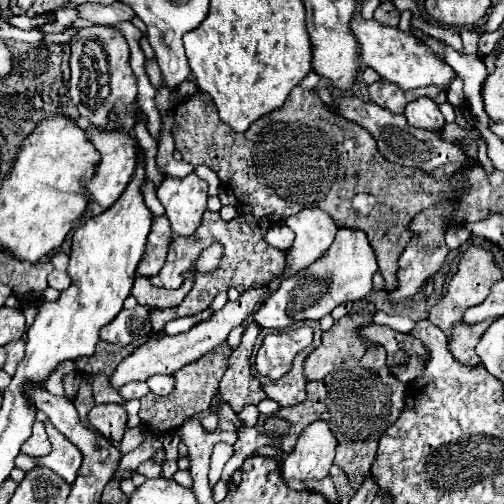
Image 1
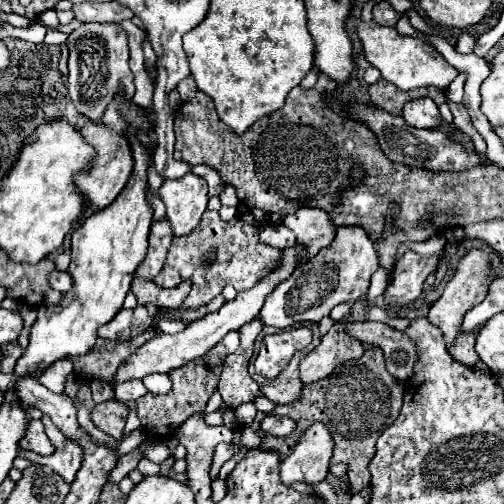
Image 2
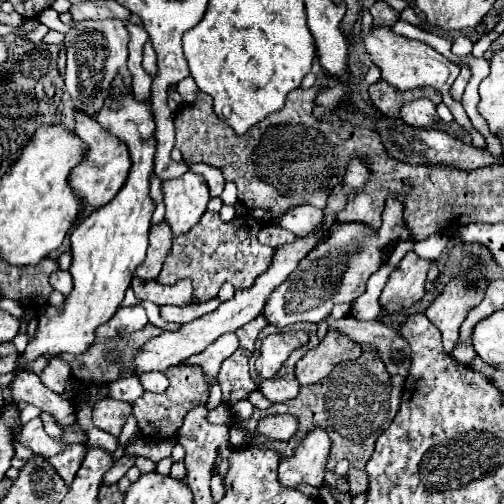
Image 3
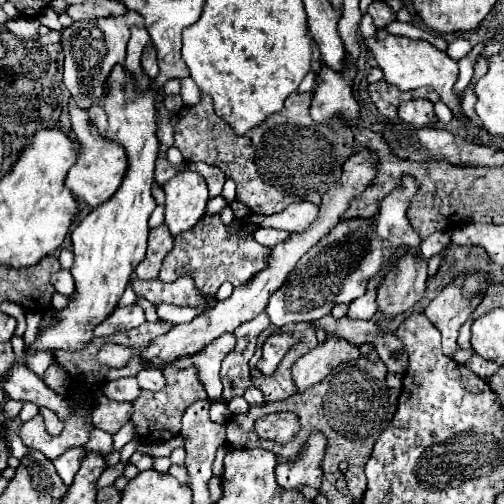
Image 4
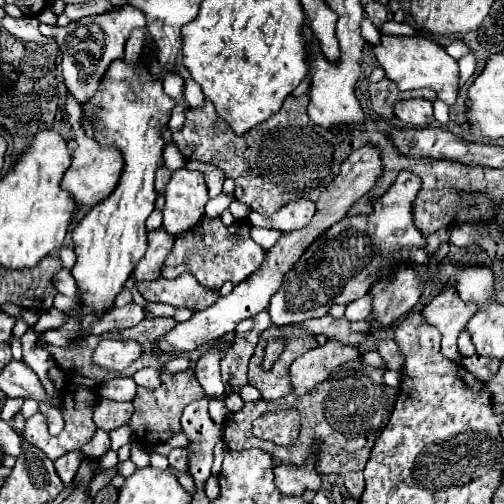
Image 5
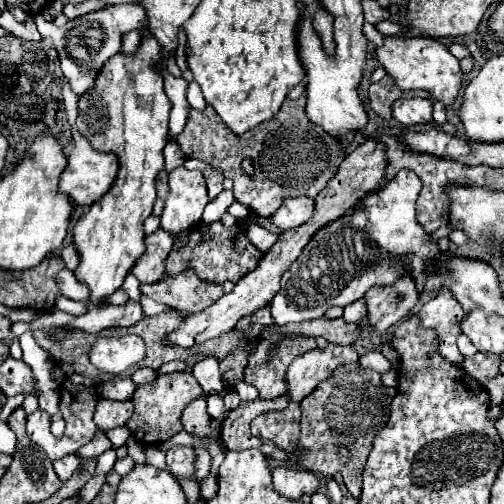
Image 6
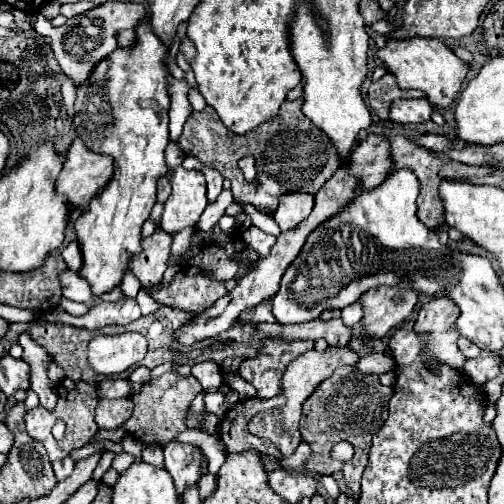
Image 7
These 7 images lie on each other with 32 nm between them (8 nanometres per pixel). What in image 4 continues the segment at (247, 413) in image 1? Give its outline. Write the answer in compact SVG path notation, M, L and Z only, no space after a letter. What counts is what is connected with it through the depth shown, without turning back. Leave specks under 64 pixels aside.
M235 397L232 400L226 402L226 404L232 415L246 414L250 407L250 404L248 404L243 397Z

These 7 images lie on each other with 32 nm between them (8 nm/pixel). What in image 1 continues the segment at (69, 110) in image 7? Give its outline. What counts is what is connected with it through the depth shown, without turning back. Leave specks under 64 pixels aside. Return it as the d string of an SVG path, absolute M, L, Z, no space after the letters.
M88 126L86 130L88 140L94 144L94 148L100 152L100 162L96 164L96 172L92 178L84 180L86 192L90 192L92 202L100 204L102 208L110 208L118 196L124 192L126 184L130 182L134 168L136 168L136 138L132 138L126 132L100 132L100 128Z

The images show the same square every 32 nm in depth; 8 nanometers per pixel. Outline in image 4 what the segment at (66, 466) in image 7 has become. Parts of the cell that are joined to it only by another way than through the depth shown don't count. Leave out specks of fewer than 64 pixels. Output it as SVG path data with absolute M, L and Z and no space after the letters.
M70 448L68 452L64 452L62 456L58 456L58 458L52 462L52 464L56 466L58 476L64 480L66 486L72 484L72 480L74 480L74 476L76 476L76 472L78 472L80 462L82 462L84 456L86 456L84 448Z

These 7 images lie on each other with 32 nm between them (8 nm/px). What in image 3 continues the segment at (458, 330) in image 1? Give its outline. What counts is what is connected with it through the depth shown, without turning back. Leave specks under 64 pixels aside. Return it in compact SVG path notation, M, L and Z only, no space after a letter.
M470 340L466 342L466 344L456 344L456 348L452 350L452 354L450 354L456 362L460 362L460 364L468 364L474 356L476 356L476 352L474 352L474 348L472 348L472 344L470 344Z

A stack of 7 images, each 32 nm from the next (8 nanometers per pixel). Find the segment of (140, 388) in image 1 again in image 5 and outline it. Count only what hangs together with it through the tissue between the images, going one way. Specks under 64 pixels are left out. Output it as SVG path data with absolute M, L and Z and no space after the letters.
M112 378L102 384L100 396L110 400L132 400L136 396L136 382L132 378Z

